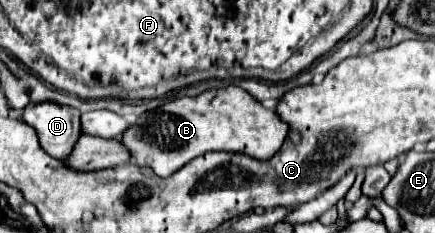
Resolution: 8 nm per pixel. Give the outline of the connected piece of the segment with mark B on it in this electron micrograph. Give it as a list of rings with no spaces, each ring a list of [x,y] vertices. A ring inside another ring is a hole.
[[[227,86],[205,90],[195,98],[175,98],[153,112],[145,112],[137,124],[127,126],[119,142],[133,154],[131,162],[151,168],[159,178],[169,178],[189,160],[211,152],[245,152],[257,160],[273,156],[287,136],[287,124],[273,110],[263,108],[243,88]]]

